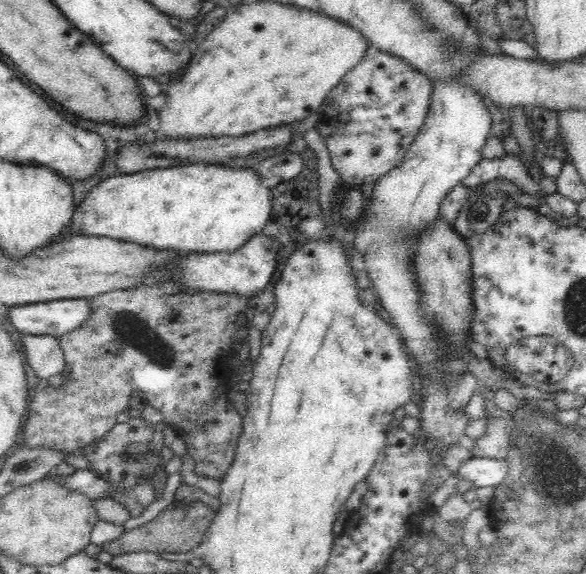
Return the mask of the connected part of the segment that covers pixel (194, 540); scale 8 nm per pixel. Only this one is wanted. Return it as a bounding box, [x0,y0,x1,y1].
[100,500,215,557]

